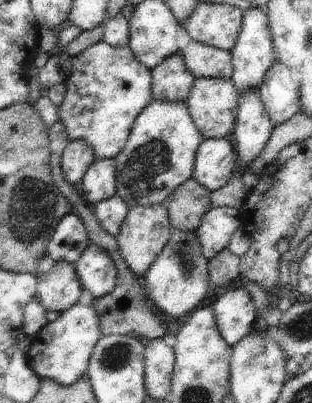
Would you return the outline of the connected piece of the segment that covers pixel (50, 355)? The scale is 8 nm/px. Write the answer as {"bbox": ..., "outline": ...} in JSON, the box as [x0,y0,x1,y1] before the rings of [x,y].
{"bbox":[25,301,102,386],"outline":[[[77,301],[34,335],[25,354],[28,365],[41,380],[50,378],[63,386],[74,384],[86,373],[94,348],[102,337],[99,321],[99,313],[93,304]]]}

